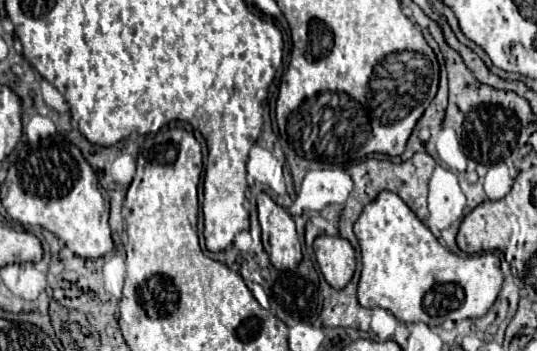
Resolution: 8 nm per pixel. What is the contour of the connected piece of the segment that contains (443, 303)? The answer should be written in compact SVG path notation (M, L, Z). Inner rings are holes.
M381 191L359 215L355 223L355 235L359 239L361 247L361 279L359 279L359 289L357 289L357 299L361 307L367 309L387 309L389 313L395 315L397 321L401 323L427 323L431 327L441 325L447 319L461 321L461 319L475 319L483 317L493 301L497 299L503 283L503 273L499 269L499 259L492 252L467 255L459 257L445 249L435 235L429 231L425 223L421 223L415 213L405 205L405 201L393 193L393 191Z

